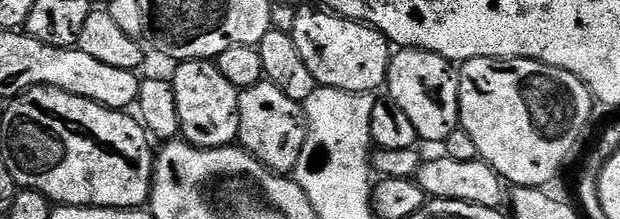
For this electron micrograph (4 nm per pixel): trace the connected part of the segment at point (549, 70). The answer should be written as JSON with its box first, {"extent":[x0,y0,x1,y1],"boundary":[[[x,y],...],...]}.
{"extent":[459,58,594,188],"boundary":[[[474,58],[465,60],[459,65],[460,78],[460,127],[470,134],[470,138],[478,146],[478,154],[485,164],[489,164],[500,176],[500,179],[517,188],[544,188],[564,168],[564,163],[572,156],[572,151],[580,144],[588,123],[592,120],[592,104],[594,97],[588,87],[574,74],[562,70],[558,66],[550,66],[546,62],[527,60],[526,58]]]}

